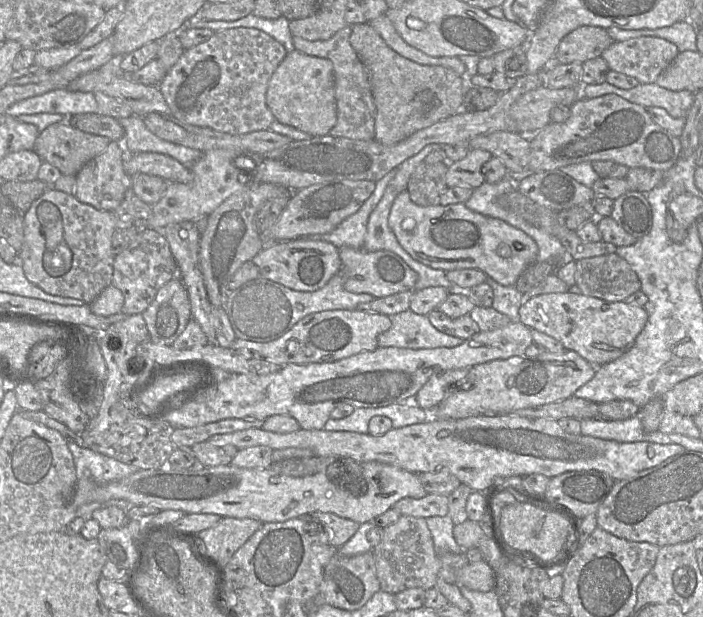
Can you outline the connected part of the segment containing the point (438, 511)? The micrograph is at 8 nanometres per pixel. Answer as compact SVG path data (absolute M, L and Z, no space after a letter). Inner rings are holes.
M427 494L423 498L404 497L397 501L393 508L401 515L428 518L443 517L448 514L448 496Z

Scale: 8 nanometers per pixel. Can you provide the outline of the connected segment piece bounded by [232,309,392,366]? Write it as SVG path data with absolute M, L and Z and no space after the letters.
M326 310L299 320L281 337L269 342L253 342L236 338L232 348L258 352L261 357L279 365L335 362L360 352L374 351L378 337L390 329L391 318L385 314L362 310Z

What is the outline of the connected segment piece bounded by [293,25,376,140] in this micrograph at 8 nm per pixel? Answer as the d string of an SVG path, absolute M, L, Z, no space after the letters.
M346 25L328 40L309 41L293 36L293 44L295 50L329 59L333 64L337 121L329 135L354 140L375 140L376 106L367 70L350 43L351 32L352 27Z

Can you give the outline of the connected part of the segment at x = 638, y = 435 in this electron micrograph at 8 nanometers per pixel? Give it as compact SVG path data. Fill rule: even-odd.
M637 416L624 420L582 419L581 434L618 442L644 441L644 428Z

